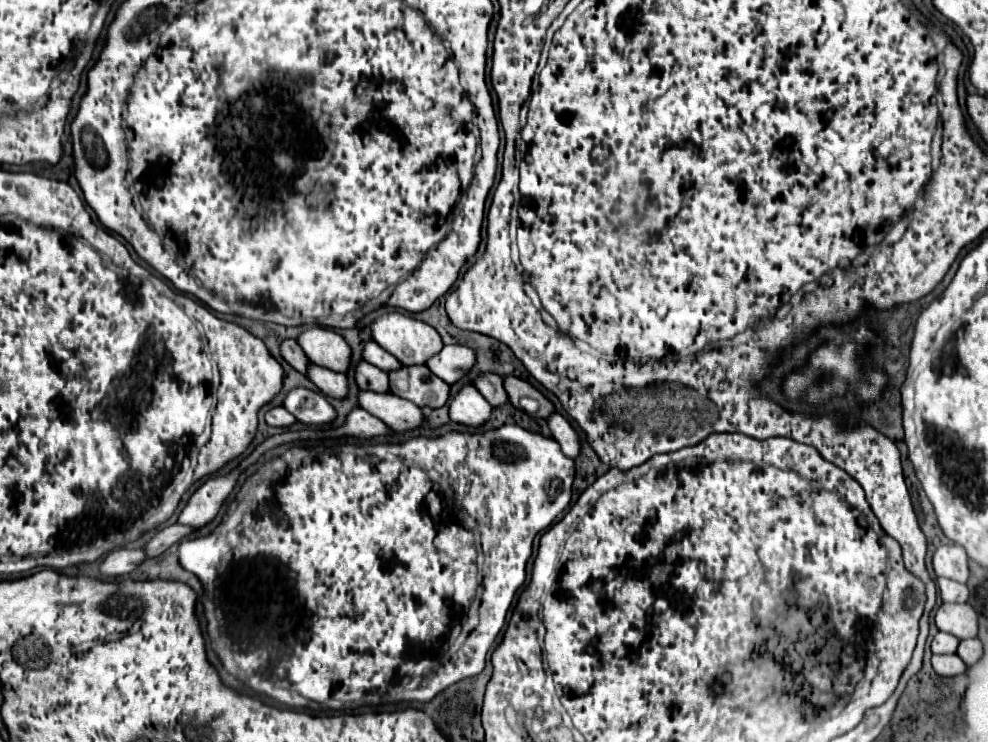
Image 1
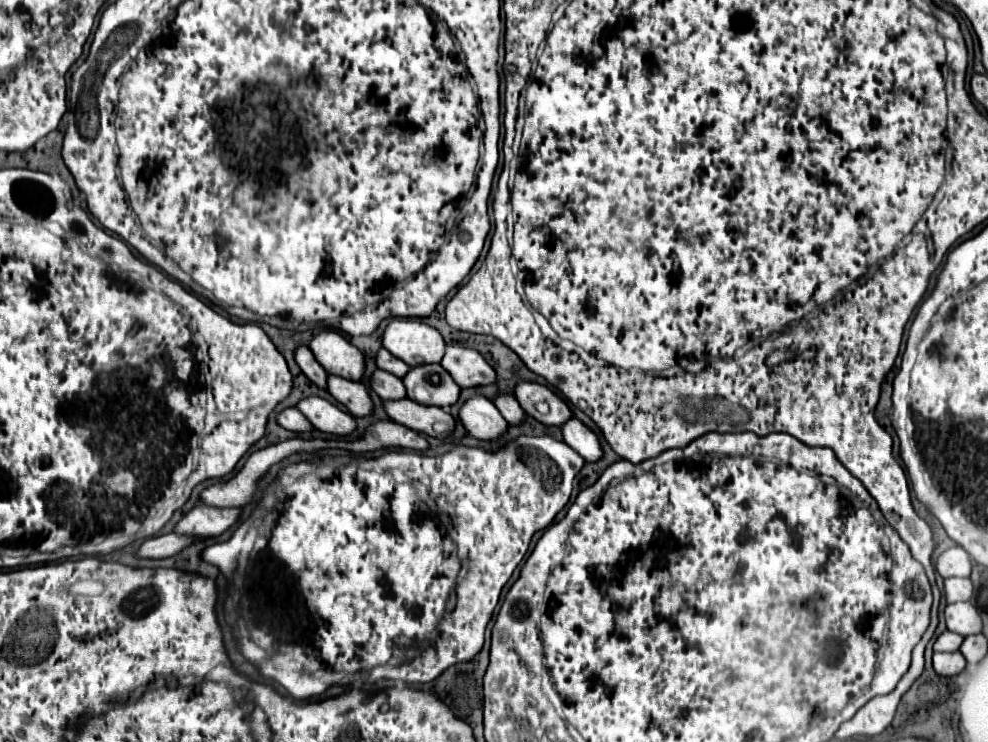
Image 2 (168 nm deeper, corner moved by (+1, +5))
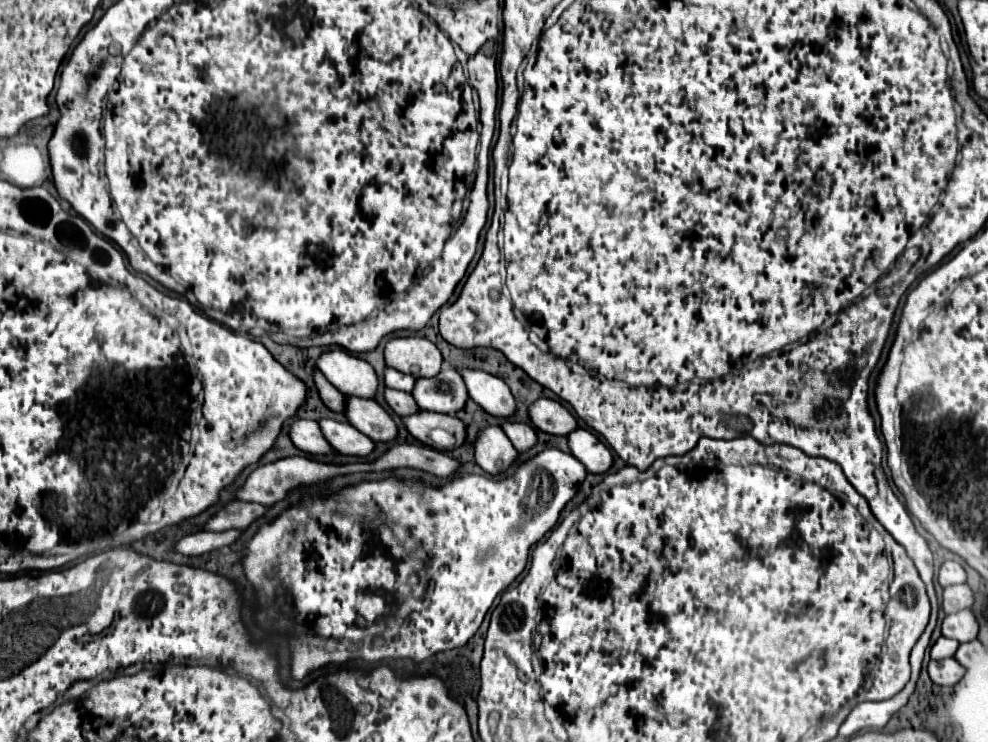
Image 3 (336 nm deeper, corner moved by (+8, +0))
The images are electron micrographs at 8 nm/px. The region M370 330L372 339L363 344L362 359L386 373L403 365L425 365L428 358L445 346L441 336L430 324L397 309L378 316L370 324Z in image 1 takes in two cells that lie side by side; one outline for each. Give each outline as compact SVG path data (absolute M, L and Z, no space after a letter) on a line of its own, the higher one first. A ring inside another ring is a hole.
M401 310L386 312L378 316L370 324L372 339L377 342L381 348L390 352L392 356L398 358L402 365L425 365L428 358L440 352L444 343L436 329L432 328L427 322L410 316L409 313Z
M369 339L368 342L363 344L361 355L363 360L366 360L369 364L380 368L380 370L384 370L386 373L390 373L391 370L403 366L398 358L392 356L392 354L387 352L387 350L384 350L384 348L381 348L373 339Z

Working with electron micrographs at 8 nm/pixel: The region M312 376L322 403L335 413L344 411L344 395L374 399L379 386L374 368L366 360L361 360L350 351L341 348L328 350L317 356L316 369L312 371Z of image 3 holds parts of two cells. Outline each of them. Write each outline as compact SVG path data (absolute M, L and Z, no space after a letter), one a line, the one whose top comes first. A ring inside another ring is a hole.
M339 348L317 356L316 369L320 370L343 395L374 399L379 380L374 368L356 355Z
M314 369L312 376L322 403L325 404L330 411L335 413L343 412L344 395L342 392L339 392L338 389L332 386L320 370Z

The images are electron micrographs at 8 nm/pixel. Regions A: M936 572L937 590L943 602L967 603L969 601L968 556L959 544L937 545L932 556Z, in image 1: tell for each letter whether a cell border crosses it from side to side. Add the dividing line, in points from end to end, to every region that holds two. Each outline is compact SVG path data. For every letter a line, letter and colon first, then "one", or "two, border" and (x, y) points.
A: two, border (937, 577), (948, 577), (966, 583)

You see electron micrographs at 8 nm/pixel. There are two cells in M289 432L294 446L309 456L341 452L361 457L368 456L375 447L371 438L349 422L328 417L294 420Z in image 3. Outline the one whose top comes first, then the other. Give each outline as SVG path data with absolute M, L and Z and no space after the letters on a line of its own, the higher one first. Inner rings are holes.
M323 417L316 420L323 438L332 445L334 452L349 456L368 456L374 450L375 442L358 431L349 422L338 422Z
M315 419L294 420L289 432L294 446L309 456L328 455L334 452L332 445L323 438L320 426Z

